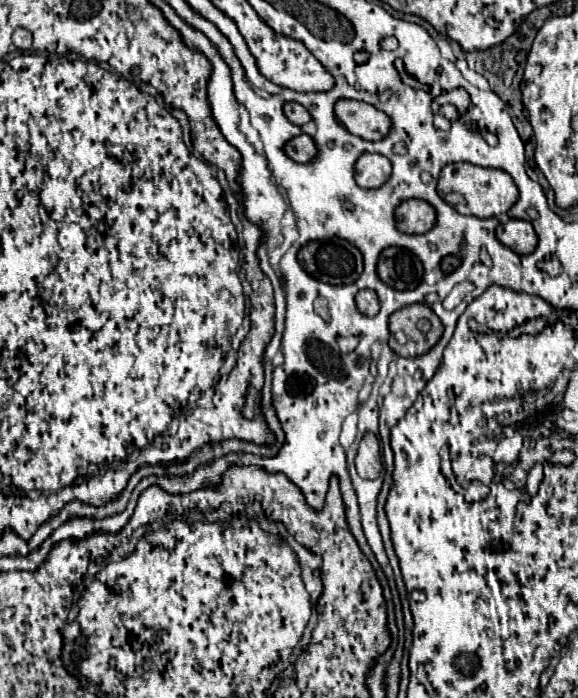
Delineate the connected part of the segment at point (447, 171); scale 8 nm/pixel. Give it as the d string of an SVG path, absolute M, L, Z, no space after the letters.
M455 162L455 164L447 164L441 170L441 176L437 180L437 190L441 194L447 192L459 192L465 196L465 206L469 208L469 212L473 216L479 218L491 218L491 216L505 216L507 210L517 202L519 198L519 190L513 182L513 178L499 168L481 168L469 162Z

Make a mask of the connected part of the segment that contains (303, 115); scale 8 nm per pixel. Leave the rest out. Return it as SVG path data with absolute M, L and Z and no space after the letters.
M285 102L283 104L283 112L289 118L289 122L293 122L297 126L303 126L305 122L311 122L309 112L299 102Z

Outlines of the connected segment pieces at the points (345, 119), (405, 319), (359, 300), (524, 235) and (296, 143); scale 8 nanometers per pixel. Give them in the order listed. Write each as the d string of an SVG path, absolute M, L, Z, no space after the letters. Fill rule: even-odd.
M341 98L335 102L335 118L351 134L363 140L381 140L391 128L391 120L385 112L377 110L371 104L363 104L359 100L349 98Z
M411 304L391 314L389 346L397 356L421 356L429 352L441 338L443 324L437 314L425 304ZM427 320L429 330L421 330L417 322Z
M359 290L355 296L355 306L365 316L375 316L379 312L379 298L373 290Z
M505 220L495 230L497 240L517 254L531 254L537 246L537 234L527 220Z
M301 134L301 136L295 136L295 138L287 140L285 146L283 146L283 150L285 150L285 154L287 154L291 160L301 162L301 164L313 160L315 154L317 154L315 142L313 142L313 138L307 136L307 134Z

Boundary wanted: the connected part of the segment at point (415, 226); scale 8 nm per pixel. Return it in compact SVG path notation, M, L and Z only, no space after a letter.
M405 200L395 210L397 228L405 234L425 234L435 224L435 210L425 200Z

